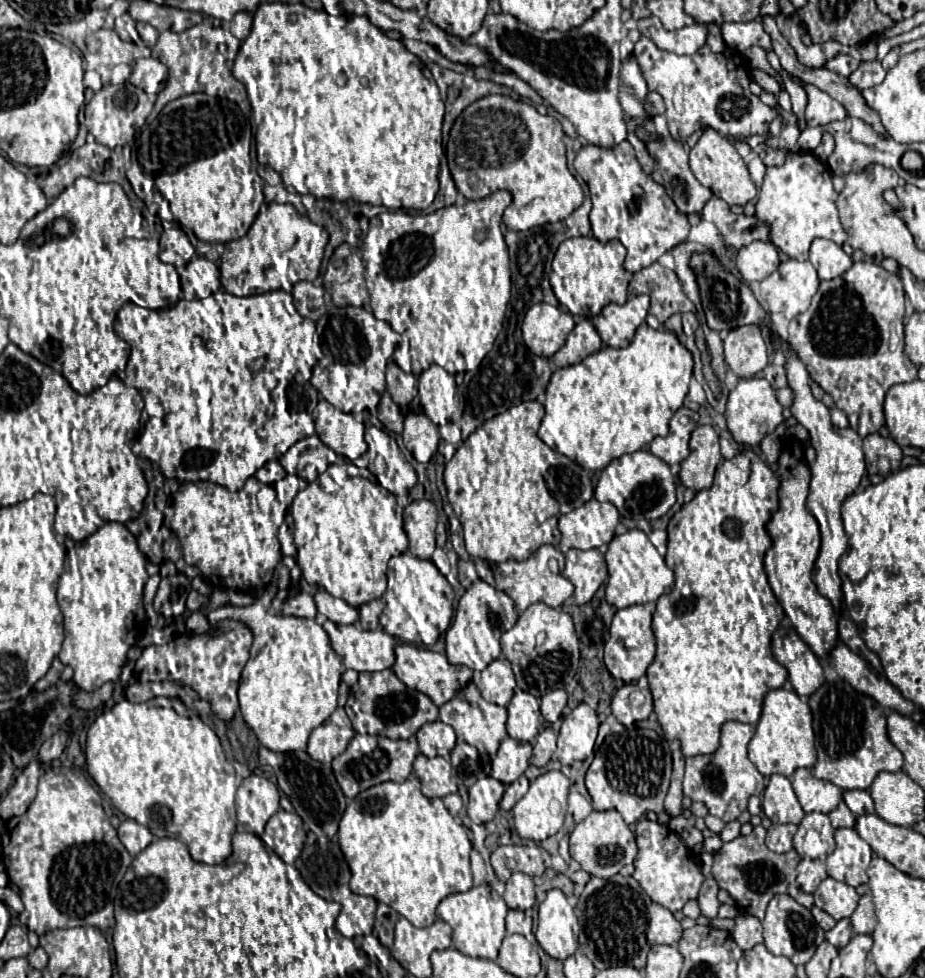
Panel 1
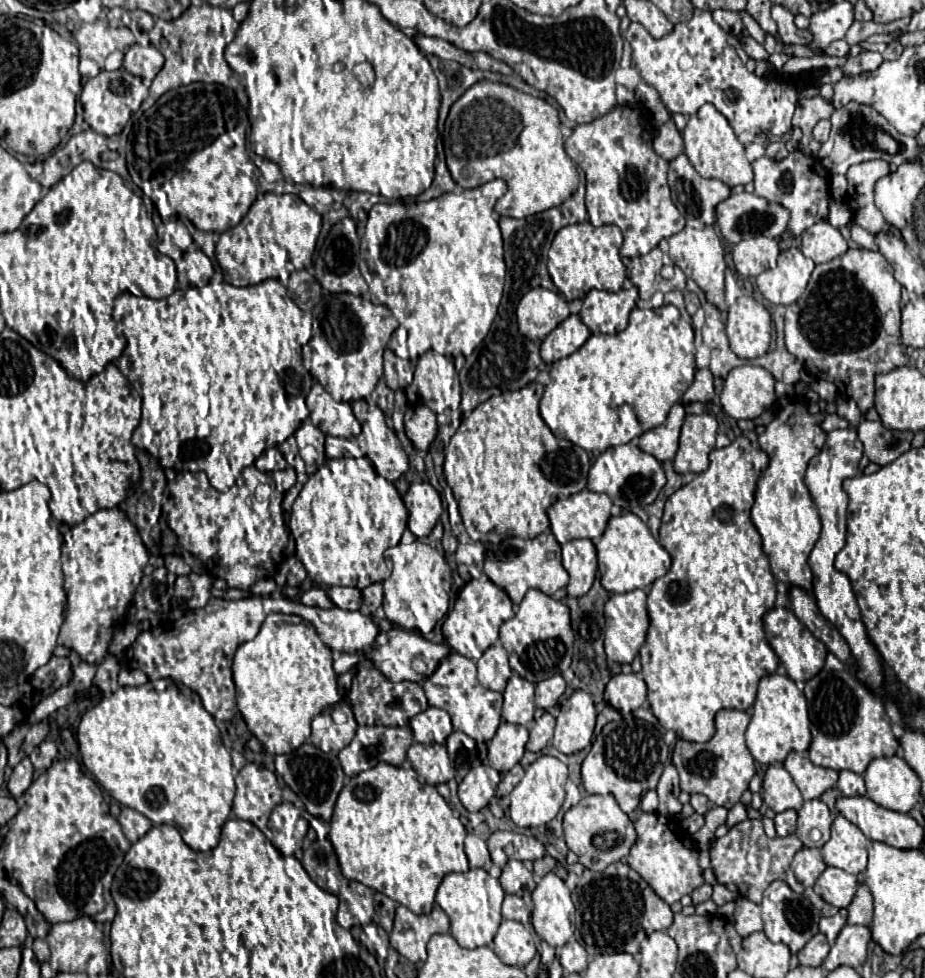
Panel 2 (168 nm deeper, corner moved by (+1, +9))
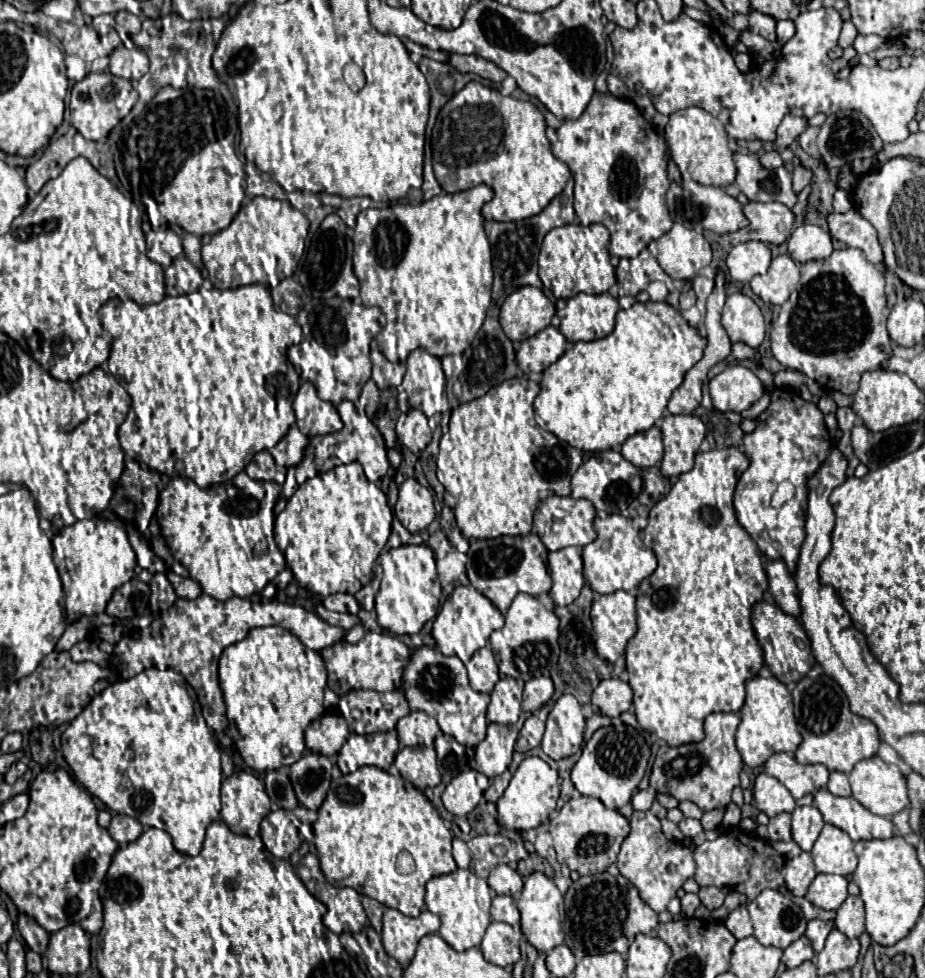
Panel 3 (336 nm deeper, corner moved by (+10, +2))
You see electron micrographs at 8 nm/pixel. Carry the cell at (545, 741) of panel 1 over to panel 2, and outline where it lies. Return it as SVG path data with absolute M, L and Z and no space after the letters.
M543 713L535 725L529 729L529 741L527 741L527 751L535 751L539 753L549 739L553 737L553 729L555 729L555 717L551 713Z

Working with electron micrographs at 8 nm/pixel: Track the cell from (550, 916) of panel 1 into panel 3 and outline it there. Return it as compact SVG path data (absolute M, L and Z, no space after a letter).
M542 872L530 874L524 882L524 890L518 900L518 910L522 914L522 932L538 952L550 952L552 948L564 943L565 934L560 924L560 913L566 913L564 897L558 892L556 884Z

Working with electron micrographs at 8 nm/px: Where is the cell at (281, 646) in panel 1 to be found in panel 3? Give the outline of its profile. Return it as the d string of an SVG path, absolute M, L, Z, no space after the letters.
M282 626L254 628L254 630L248 632L246 640L236 642L236 644L228 646L228 648L222 652L222 658L220 658L220 688L222 688L222 692L224 692L226 718L228 722L230 722L227 734L234 740L234 744L236 744L238 752L240 752L240 756L244 758L244 762L246 762L252 770L258 770L258 772L276 770L276 768L294 764L294 762L304 754L304 748L306 748L306 746L304 746L304 728L306 728L312 720L316 720L316 718L320 718L320 716L324 714L324 704L322 704L322 702L324 702L324 688L326 688L326 666L324 666L324 660L322 660L320 652L314 652L314 650L306 648L290 630L286 630L286 628L282 628Z

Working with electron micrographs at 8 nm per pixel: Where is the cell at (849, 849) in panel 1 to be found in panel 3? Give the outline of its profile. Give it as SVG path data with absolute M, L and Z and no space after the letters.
M826 824L822 828L810 854L814 858L816 872L824 874L852 876L858 864L858 858L854 854L854 842L844 830L832 824Z

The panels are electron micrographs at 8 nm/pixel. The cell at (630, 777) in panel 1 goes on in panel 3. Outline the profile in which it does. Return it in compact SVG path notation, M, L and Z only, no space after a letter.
M632 726L600 728L586 742L580 760L572 768L572 782L580 794L602 800L606 808L620 810L630 802L634 790L644 778L648 760L650 760L650 746L646 744L644 736L636 732Z

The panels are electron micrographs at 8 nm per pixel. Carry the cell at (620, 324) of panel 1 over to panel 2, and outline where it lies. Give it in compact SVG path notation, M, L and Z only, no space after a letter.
M637 287L621 289L615 293L593 289L581 299L579 317L591 333L615 335L627 327L629 313L635 307L637 299Z

